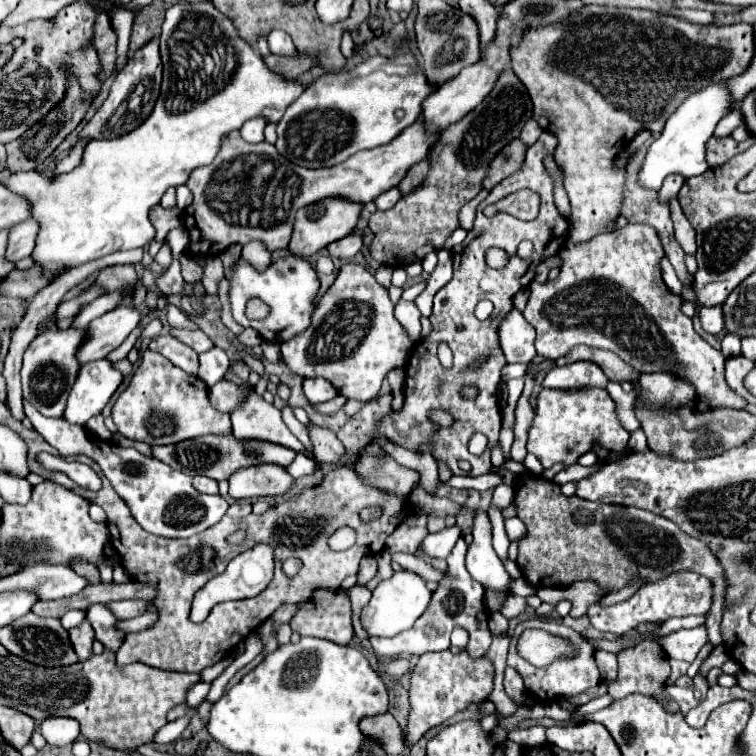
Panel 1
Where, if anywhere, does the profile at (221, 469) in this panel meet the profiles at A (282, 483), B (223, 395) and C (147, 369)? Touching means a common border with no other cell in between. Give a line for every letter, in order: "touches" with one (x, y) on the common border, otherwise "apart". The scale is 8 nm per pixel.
A: touches (257, 466)
B: apart
C: touches (190, 439)

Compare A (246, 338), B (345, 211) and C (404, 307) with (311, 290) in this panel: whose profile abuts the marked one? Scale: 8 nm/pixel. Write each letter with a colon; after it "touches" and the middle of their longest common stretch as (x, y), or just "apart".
A: touches (255, 331)
B: touches (300, 255)
C: apart

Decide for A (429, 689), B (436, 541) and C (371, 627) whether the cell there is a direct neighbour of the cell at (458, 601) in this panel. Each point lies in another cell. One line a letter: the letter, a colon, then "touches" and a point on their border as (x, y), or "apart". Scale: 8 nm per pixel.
A: touches (433, 651)
B: touches (453, 547)
C: touches (405, 629)

